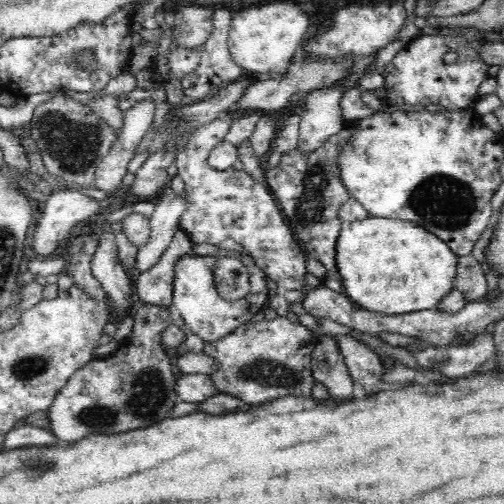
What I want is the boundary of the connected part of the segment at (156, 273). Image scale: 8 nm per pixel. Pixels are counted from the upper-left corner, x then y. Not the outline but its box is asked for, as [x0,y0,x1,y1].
[136,230,192,306]

